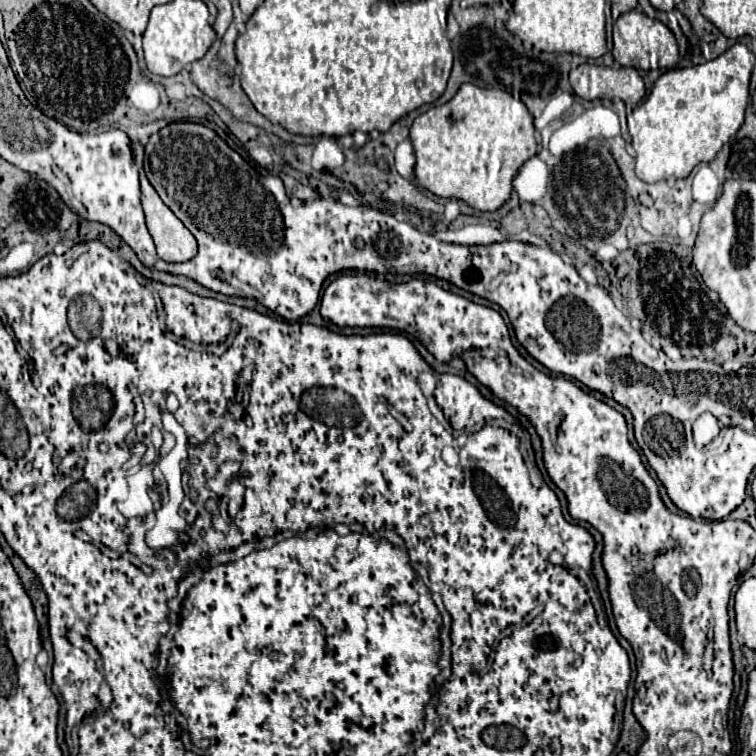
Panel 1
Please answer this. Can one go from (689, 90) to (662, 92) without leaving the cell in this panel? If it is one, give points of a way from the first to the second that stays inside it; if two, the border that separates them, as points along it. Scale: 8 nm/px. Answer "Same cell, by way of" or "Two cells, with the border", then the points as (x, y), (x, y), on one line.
Same cell, by way of (665, 94)

